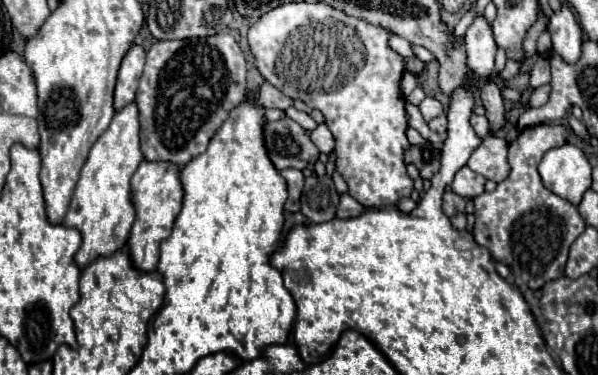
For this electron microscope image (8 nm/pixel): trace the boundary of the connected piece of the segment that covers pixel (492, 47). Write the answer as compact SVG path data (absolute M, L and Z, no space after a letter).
M478 17L472 27L468 27L466 37L466 51L468 51L468 67L474 77L490 77L494 71L494 55L496 55L496 43L492 37L492 29L484 21L484 17Z

